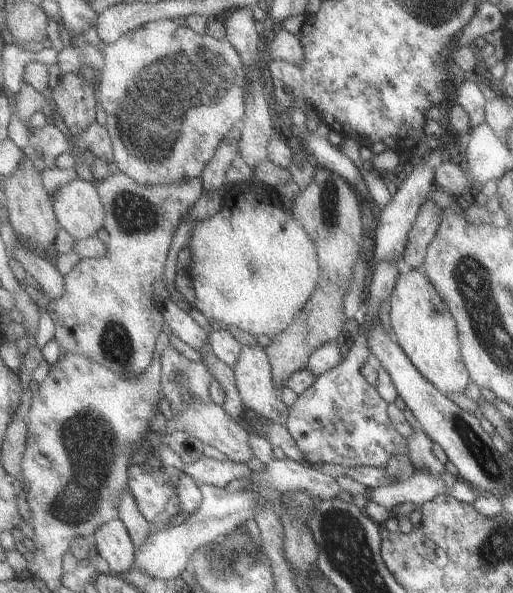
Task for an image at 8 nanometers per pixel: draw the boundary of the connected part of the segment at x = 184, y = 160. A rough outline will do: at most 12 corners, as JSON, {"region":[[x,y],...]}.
{"region":[[173,19],[103,50],[120,171],[200,177],[246,111],[227,38]]}

